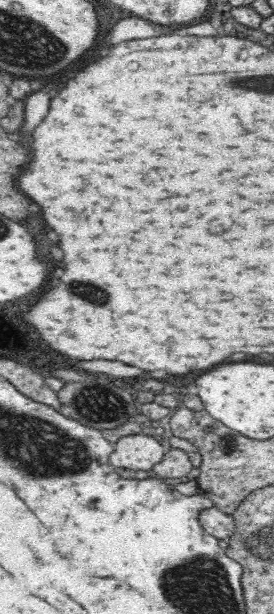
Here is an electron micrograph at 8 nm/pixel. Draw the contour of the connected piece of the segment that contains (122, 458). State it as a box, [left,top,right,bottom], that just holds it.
[110,433,166,471]

